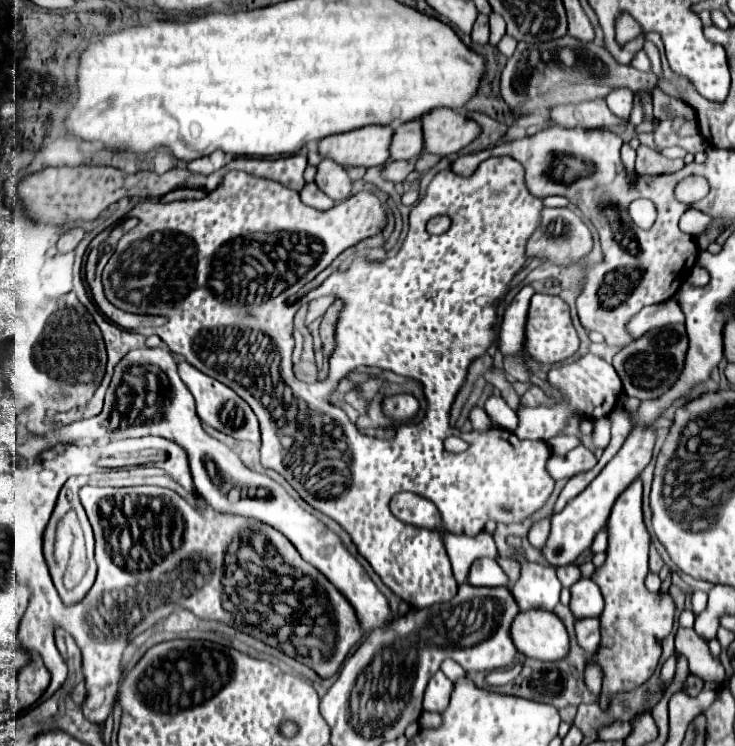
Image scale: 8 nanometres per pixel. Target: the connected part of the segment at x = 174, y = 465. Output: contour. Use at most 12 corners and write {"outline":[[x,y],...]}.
{"outline":[[142,437],[144,449],[162,449],[158,463],[184,489],[194,491],[184,449],[162,437]]}

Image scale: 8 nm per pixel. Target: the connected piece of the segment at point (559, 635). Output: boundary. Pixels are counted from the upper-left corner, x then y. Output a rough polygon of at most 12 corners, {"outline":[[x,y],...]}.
{"outline":[[522,611],[510,629],[520,653],[560,661],[570,653],[564,623]]}

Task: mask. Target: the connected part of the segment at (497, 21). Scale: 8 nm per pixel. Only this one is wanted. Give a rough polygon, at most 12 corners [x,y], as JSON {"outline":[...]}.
{"outline":[[490,15],[490,45],[504,37],[504,19]]}

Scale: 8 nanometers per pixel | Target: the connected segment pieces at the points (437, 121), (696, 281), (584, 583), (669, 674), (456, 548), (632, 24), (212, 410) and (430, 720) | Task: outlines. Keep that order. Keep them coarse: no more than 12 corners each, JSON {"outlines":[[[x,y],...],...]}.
{"outlines":[[[448,107],[426,113],[424,151],[462,151],[480,123]],[[694,267],[688,281],[708,285],[710,275],[702,267]],[[582,577],[570,587],[576,619],[600,617],[604,601],[598,585]],[[676,657],[660,669],[660,685],[668,685],[676,671]],[[446,531],[444,545],[458,585],[482,557],[498,559],[494,537]],[[630,15],[616,20],[616,40],[623,45],[641,33]],[[180,359],[178,373],[198,417],[242,441],[260,443],[250,405],[224,383]],[[424,711],[420,717],[422,729],[436,729],[442,723],[438,713]]]}

